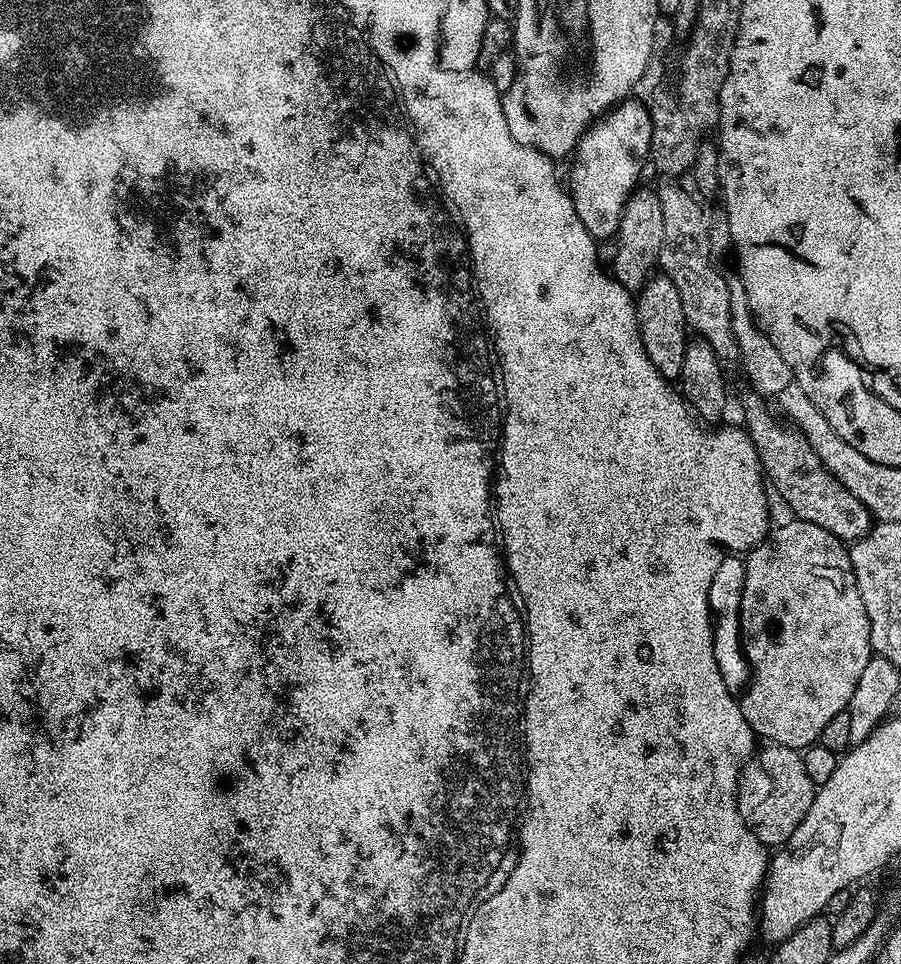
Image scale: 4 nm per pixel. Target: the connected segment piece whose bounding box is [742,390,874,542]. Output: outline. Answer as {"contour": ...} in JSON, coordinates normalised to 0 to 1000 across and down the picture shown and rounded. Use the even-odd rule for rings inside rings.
{"contour":[[[830,405],[826,411],[824,440],[835,456],[835,462],[839,464],[844,484],[850,491],[856,505],[857,502],[861,505],[862,512],[870,518],[871,525],[879,530],[878,534],[882,538],[903,541],[938,562],[953,560],[969,547],[968,532],[915,485],[913,479],[909,477],[908,471],[900,465],[891,449],[876,442],[869,435],[860,436],[852,428],[850,420],[849,413],[842,407]]]}

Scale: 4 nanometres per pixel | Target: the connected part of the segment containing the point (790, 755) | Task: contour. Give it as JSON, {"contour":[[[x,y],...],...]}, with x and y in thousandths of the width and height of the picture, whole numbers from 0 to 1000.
{"contour":[[[853,771],[849,776],[852,777],[845,782],[844,793],[852,804],[853,817],[848,831],[836,840],[835,851],[832,846],[832,858],[838,870],[845,871],[850,878],[865,878],[875,872],[886,853],[895,849],[895,840],[899,840],[906,827],[907,814],[899,811],[885,777],[859,771]]]}

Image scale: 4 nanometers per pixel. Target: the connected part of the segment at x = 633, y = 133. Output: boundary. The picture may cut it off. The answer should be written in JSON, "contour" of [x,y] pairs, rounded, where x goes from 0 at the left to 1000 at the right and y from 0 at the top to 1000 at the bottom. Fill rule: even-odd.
{"contour":[[[693,102],[678,114],[657,126],[639,149],[639,156],[634,163],[635,179],[628,183],[628,198],[635,204],[635,214],[646,232],[663,250],[683,246],[688,233],[688,223],[697,209],[697,202],[711,190],[710,182],[715,178],[724,157],[724,117],[703,102]]]}

